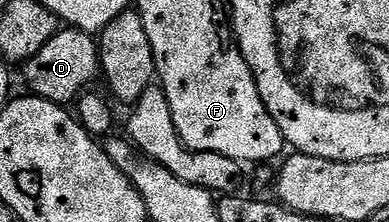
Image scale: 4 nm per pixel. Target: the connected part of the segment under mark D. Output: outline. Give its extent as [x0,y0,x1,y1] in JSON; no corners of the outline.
[26,27,100,105]

